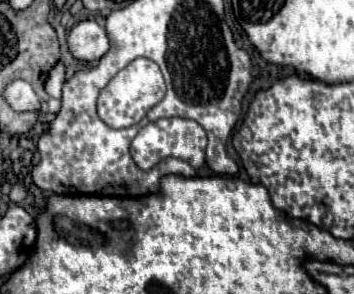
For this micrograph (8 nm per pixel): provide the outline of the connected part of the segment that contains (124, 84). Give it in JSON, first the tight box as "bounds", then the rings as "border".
{"bounds":[97,58,165,128],"border":[[[135,58],[129,66],[117,72],[99,92],[97,114],[109,128],[127,128],[145,118],[145,114],[165,96],[165,82],[159,66],[149,58]]]}

